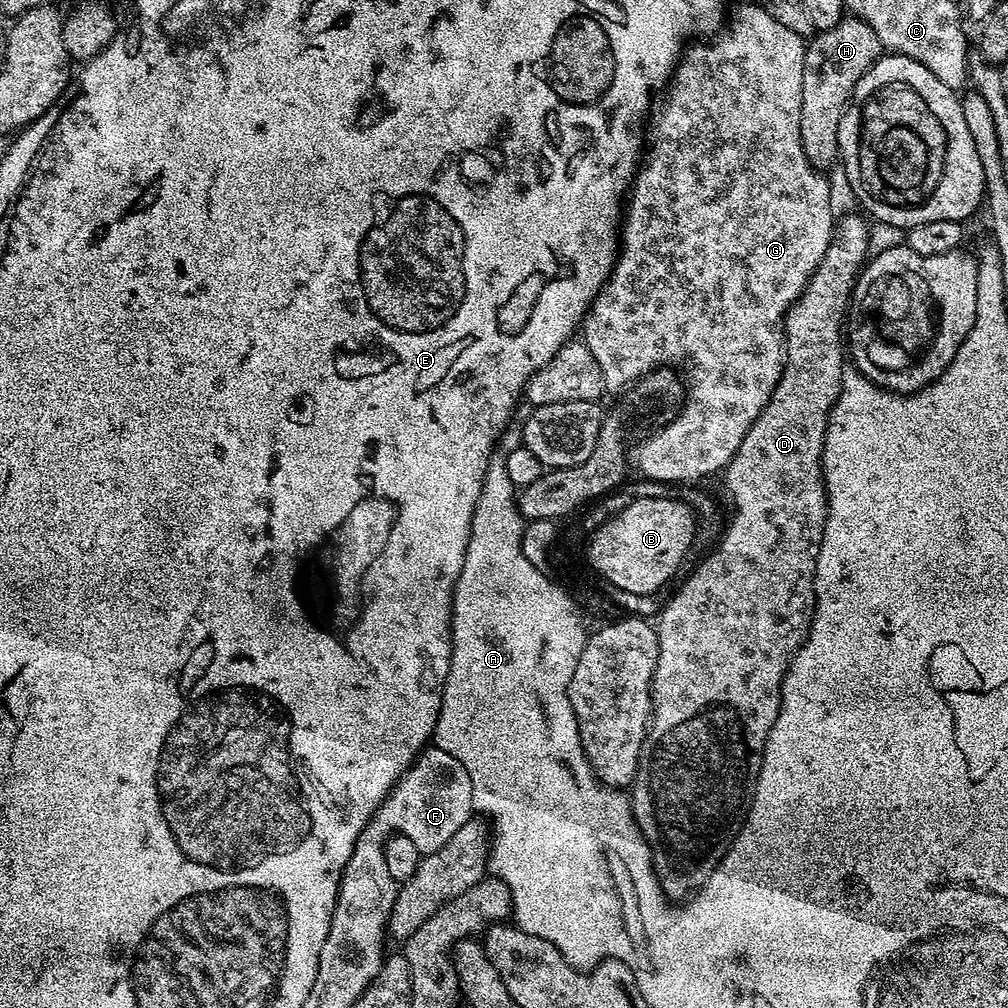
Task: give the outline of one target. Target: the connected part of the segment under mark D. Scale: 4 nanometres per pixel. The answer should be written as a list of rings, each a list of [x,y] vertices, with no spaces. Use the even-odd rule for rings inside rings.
[[[839,223],[835,227],[831,246],[826,250],[820,265],[816,267],[816,273],[804,287],[804,293],[800,295],[799,300],[790,306],[788,315],[784,317],[784,374],[780,377],[770,402],[766,402],[762,414],[758,414],[754,426],[750,426],[746,438],[742,438],[742,446],[738,446],[734,458],[730,458],[730,462],[722,470],[722,477],[724,476],[722,500],[725,505],[728,503],[724,530],[720,534],[720,539],[716,541],[716,547],[705,555],[708,557],[685,578],[684,585],[669,600],[667,598],[658,615],[660,624],[655,625],[658,638],[658,659],[652,675],[652,714],[648,722],[648,733],[644,735],[644,741],[640,747],[636,777],[632,779],[630,785],[632,801],[630,815],[640,828],[645,842],[652,847],[652,863],[656,869],[656,876],[660,879],[660,889],[672,902],[683,901],[689,893],[699,890],[707,882],[710,874],[720,865],[721,858],[727,854],[728,847],[739,834],[745,818],[748,817],[748,808],[752,805],[752,795],[756,792],[756,779],[762,766],[766,738],[780,713],[780,688],[784,684],[784,675],[788,667],[792,665],[792,658],[796,655],[796,651],[808,639],[808,632],[812,628],[812,615],[816,609],[816,559],[818,550],[822,546],[824,523],[828,517],[828,495],[824,489],[824,472],[820,469],[820,459],[824,449],[828,415],[832,413],[832,407],[840,393],[840,379],[846,367],[842,317],[847,313],[852,298],[852,288],[866,260],[864,248],[866,249],[865,225],[840,225]]]

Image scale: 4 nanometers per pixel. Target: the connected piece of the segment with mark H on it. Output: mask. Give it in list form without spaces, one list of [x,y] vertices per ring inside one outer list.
[[[845,15],[834,30],[816,32],[807,41],[804,49],[804,65],[802,66],[802,122],[800,133],[802,134],[802,150],[806,150],[806,158],[817,170],[828,170],[831,164],[837,163],[840,147],[838,146],[838,126],[846,116],[846,105],[852,99],[852,90],[856,83],[874,66],[874,62],[880,59],[882,49],[878,42],[878,36],[866,22],[862,22],[856,16]]]

